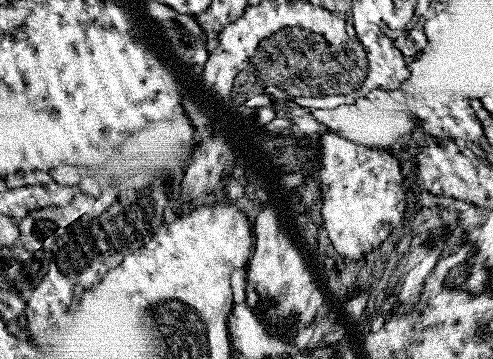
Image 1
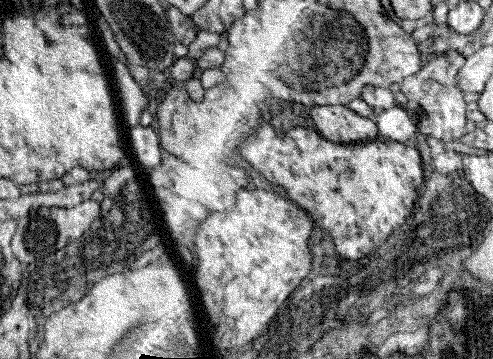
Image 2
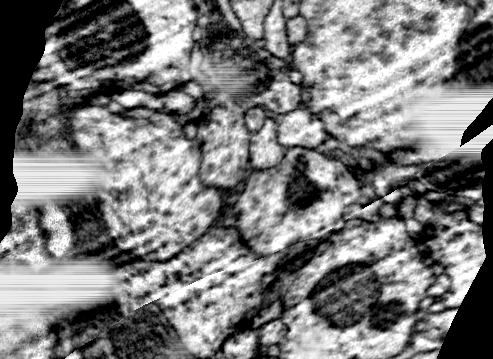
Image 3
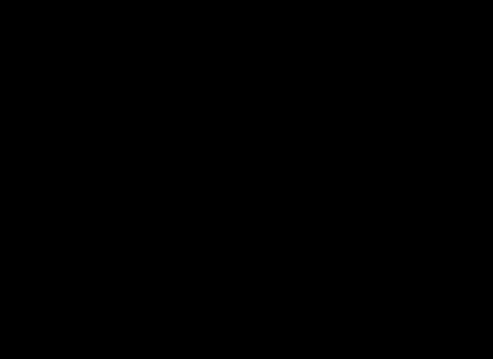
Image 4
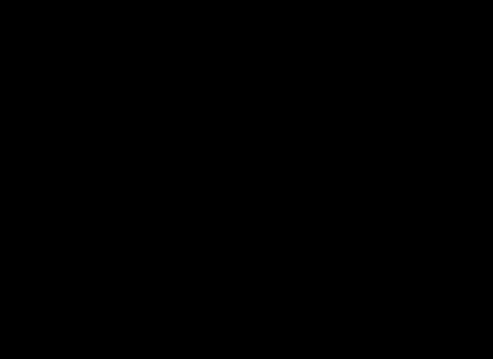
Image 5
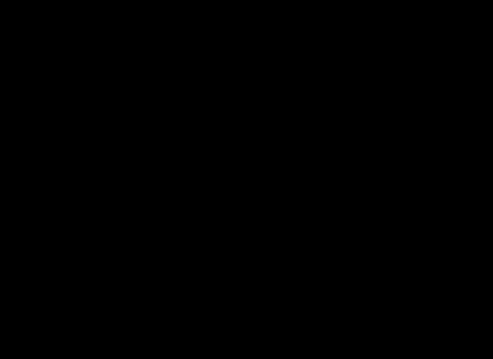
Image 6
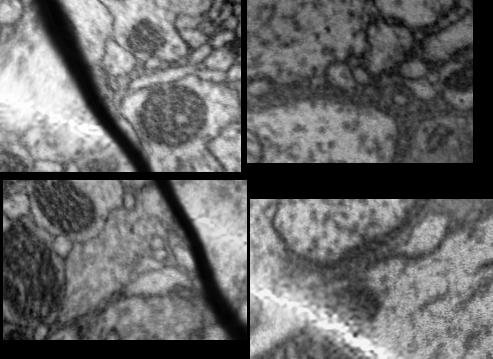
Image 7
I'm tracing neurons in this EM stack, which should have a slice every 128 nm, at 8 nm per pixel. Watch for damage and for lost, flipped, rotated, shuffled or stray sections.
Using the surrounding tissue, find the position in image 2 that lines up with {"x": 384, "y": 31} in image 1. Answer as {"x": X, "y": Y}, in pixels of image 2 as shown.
{"x": 399, "y": 23}

